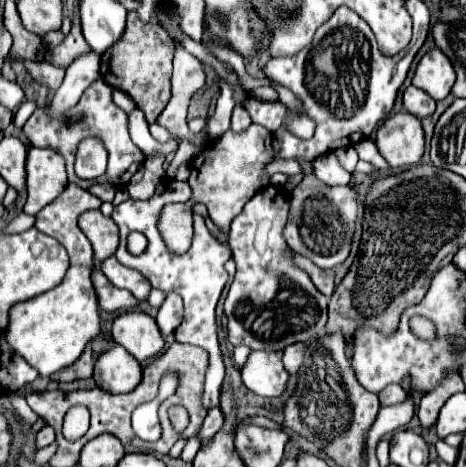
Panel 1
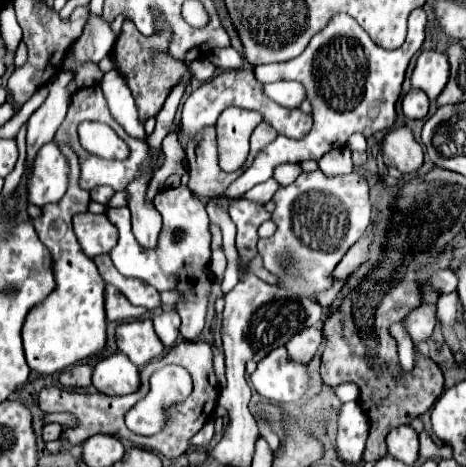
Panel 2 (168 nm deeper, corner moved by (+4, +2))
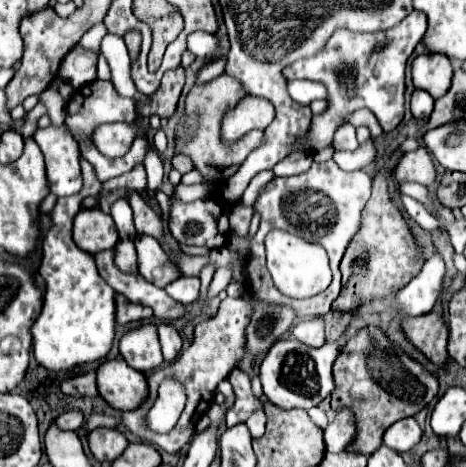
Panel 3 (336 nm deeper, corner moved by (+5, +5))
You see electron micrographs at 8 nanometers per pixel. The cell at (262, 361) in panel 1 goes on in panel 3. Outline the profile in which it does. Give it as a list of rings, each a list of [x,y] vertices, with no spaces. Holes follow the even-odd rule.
[[[342,334],[332,344],[324,344],[320,348],[304,346],[296,338],[276,342],[268,350],[268,354],[260,366],[260,382],[262,382],[262,390],[264,390],[266,398],[282,410],[292,410],[292,408],[310,410],[310,408],[318,406],[334,390],[332,364],[336,360],[336,356],[342,352],[342,346],[346,344],[346,340],[348,340],[348,334]]]

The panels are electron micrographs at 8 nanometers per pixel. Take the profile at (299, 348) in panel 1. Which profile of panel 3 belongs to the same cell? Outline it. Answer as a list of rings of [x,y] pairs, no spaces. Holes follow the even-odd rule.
[[[312,318],[312,320],[302,320],[292,328],[292,336],[300,340],[306,346],[322,346],[324,344],[324,318]]]

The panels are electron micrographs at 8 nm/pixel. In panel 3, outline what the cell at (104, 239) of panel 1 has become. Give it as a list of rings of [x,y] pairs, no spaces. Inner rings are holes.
[[[98,208],[80,210],[74,218],[74,242],[90,254],[114,248],[118,242],[118,230],[112,216]]]

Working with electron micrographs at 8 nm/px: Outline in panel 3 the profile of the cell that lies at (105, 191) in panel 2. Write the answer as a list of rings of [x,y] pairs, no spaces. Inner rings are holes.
[[[138,164],[130,172],[118,176],[114,180],[104,182],[104,192],[112,192],[112,190],[118,190],[118,188],[128,188],[139,193],[146,192],[147,176],[144,166]]]

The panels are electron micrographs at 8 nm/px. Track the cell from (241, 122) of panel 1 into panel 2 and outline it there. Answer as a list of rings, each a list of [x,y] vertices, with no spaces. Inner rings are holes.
[[[227,107],[217,119],[219,165],[225,171],[237,171],[249,153],[249,135],[263,121],[257,111]]]

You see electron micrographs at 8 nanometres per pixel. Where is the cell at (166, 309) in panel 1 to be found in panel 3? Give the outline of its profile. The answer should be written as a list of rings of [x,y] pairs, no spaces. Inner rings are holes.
[[[158,324],[158,334],[160,334],[160,344],[162,344],[162,354],[166,362],[174,362],[174,358],[178,356],[180,348],[182,348],[182,338],[178,334],[178,330],[172,324]]]

